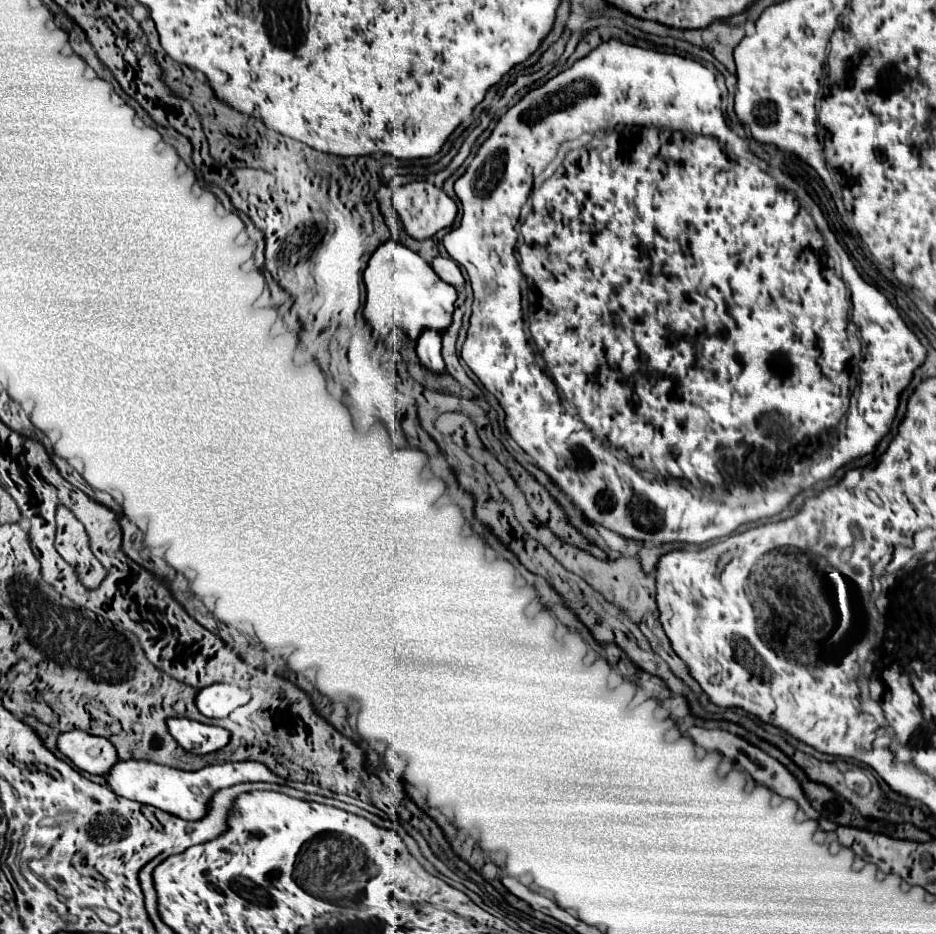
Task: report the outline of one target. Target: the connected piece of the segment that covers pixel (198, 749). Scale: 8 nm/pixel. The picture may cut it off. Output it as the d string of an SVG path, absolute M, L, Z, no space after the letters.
M171 717L167 721L167 727L169 727L169 733L173 735L173 739L183 749L197 753L197 755L213 753L229 743L229 731L225 731L223 727L203 725L193 719Z

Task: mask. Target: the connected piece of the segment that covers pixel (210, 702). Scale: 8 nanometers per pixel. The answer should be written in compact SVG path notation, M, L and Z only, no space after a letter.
M213 683L197 691L197 709L205 717L227 717L235 707L245 705L249 701L249 693L235 685Z

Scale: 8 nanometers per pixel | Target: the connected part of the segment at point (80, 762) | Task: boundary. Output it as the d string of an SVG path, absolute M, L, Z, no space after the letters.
M81 731L61 733L59 749L65 757L73 761L75 767L93 775L109 773L109 769L113 769L113 765L119 761L111 741L105 741L105 737L93 737Z

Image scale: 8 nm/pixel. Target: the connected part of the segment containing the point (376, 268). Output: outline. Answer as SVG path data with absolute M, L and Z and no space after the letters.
M393 239L383 243L369 259L363 279L367 287L367 303L365 303L365 319L369 319L367 323L391 323L387 327L375 325L373 329L377 333L387 335L389 329L397 323L411 339L417 339L425 329L445 331L449 327L457 291L449 283L439 281L431 265L425 263L417 253L413 253L405 245Z

